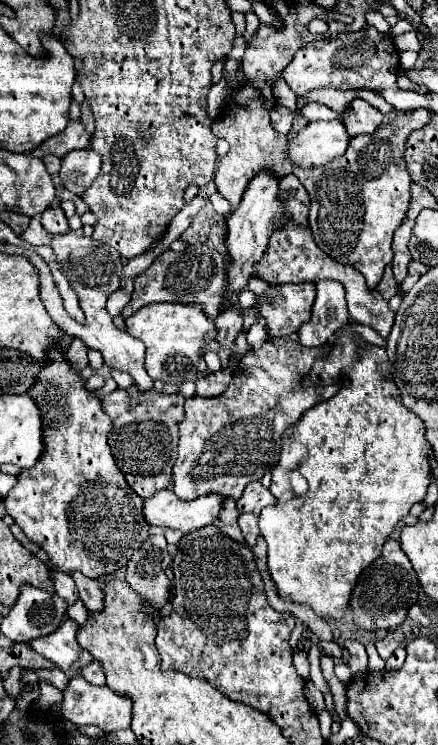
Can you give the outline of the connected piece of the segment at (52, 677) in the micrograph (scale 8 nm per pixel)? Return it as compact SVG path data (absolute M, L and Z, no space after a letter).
M54 668L54 670L40 670L38 672L38 678L44 678L48 682L52 682L58 690L64 690L66 684L70 682L70 678L60 670L60 668Z

